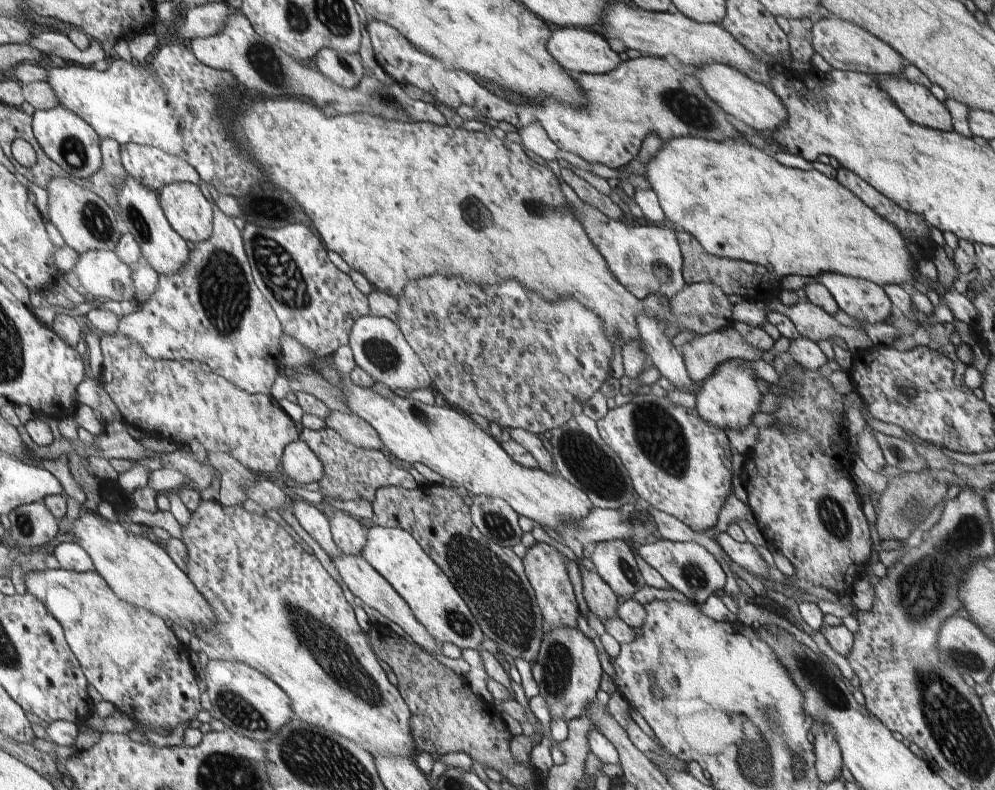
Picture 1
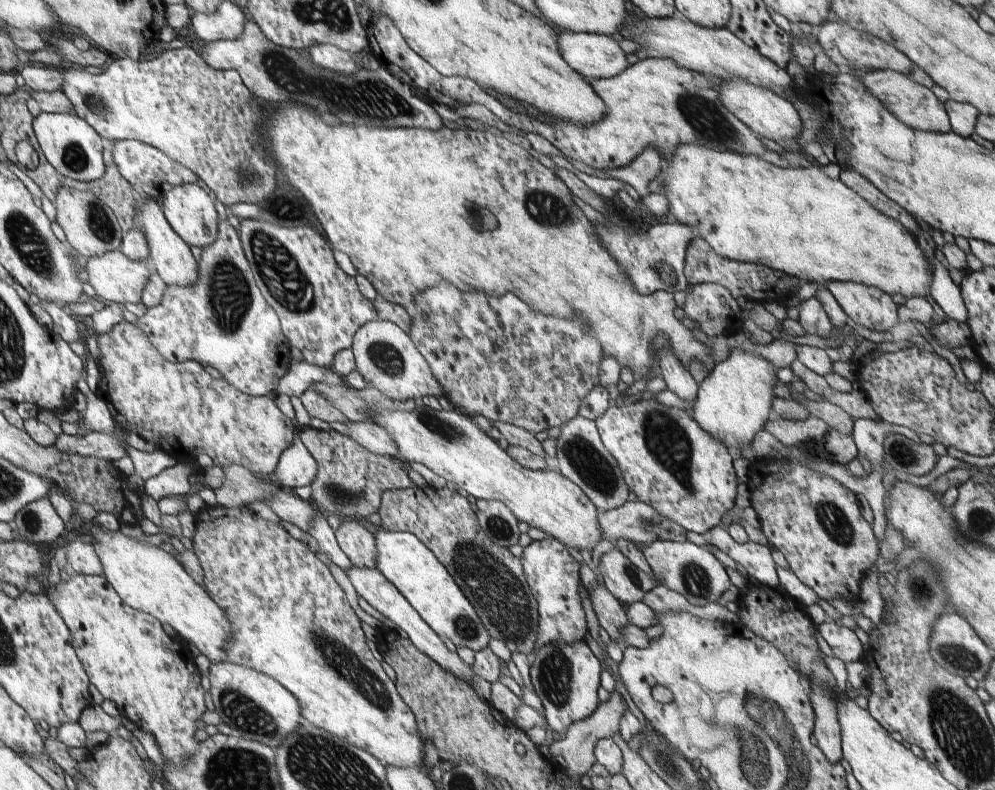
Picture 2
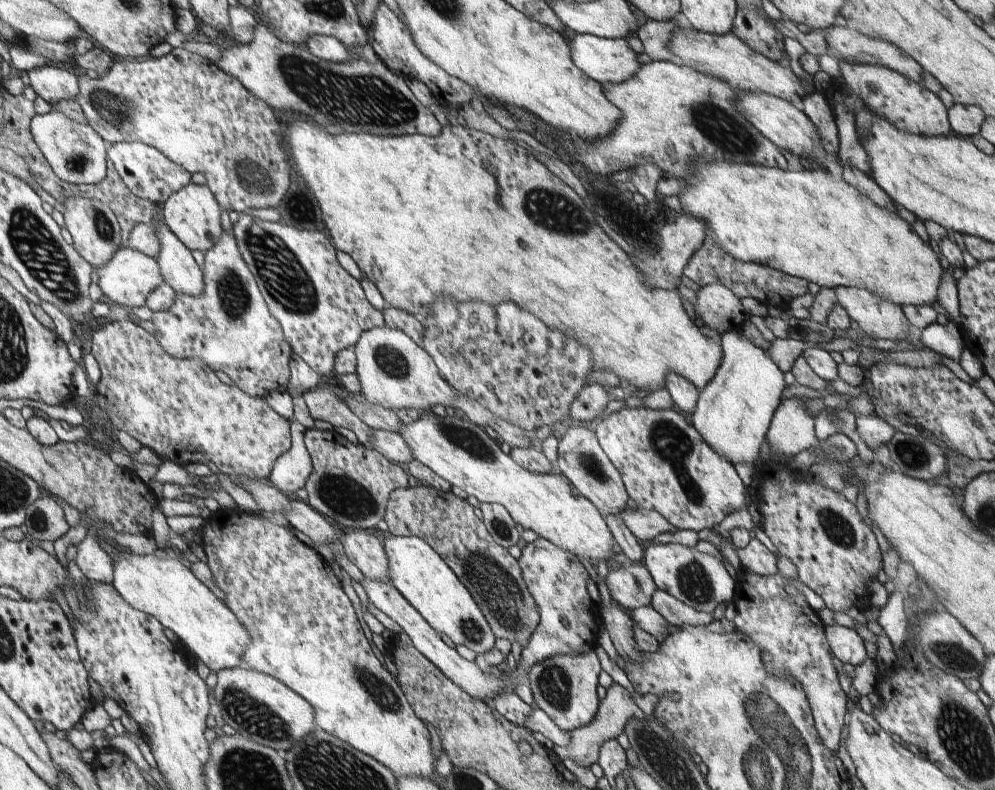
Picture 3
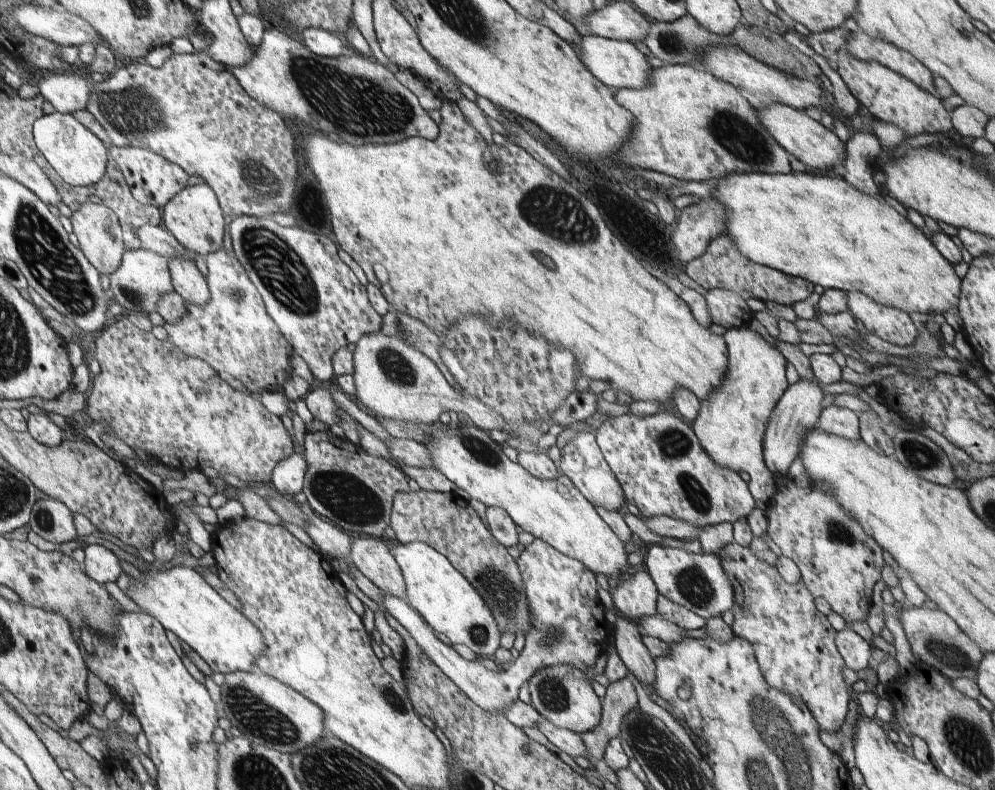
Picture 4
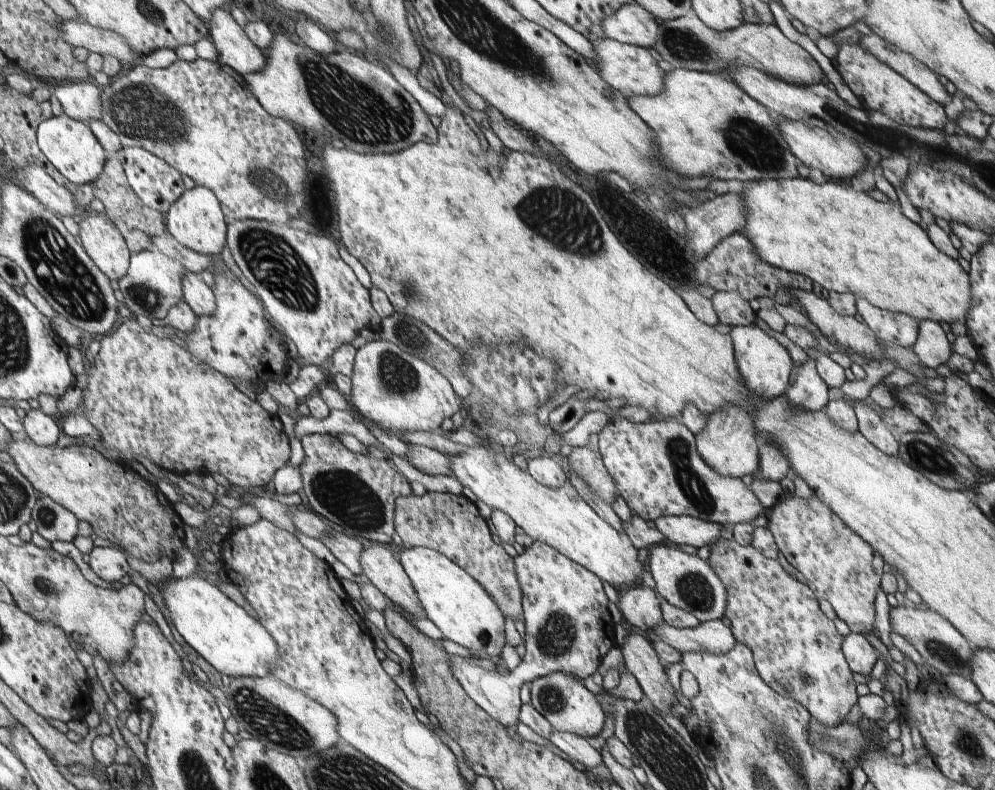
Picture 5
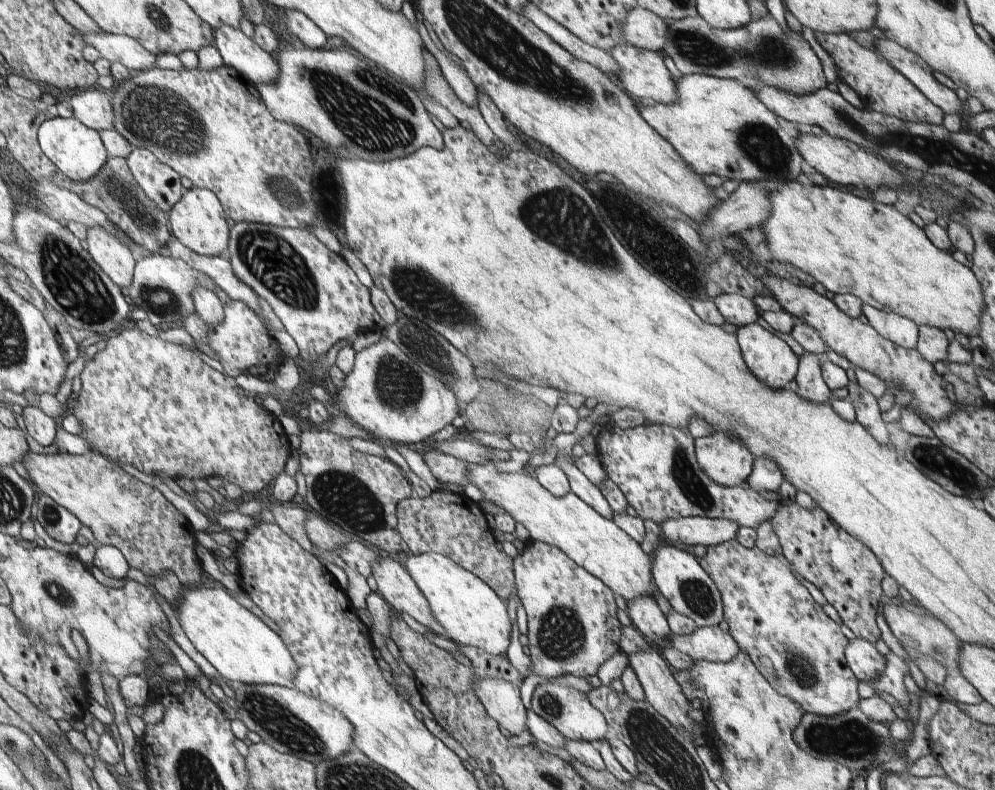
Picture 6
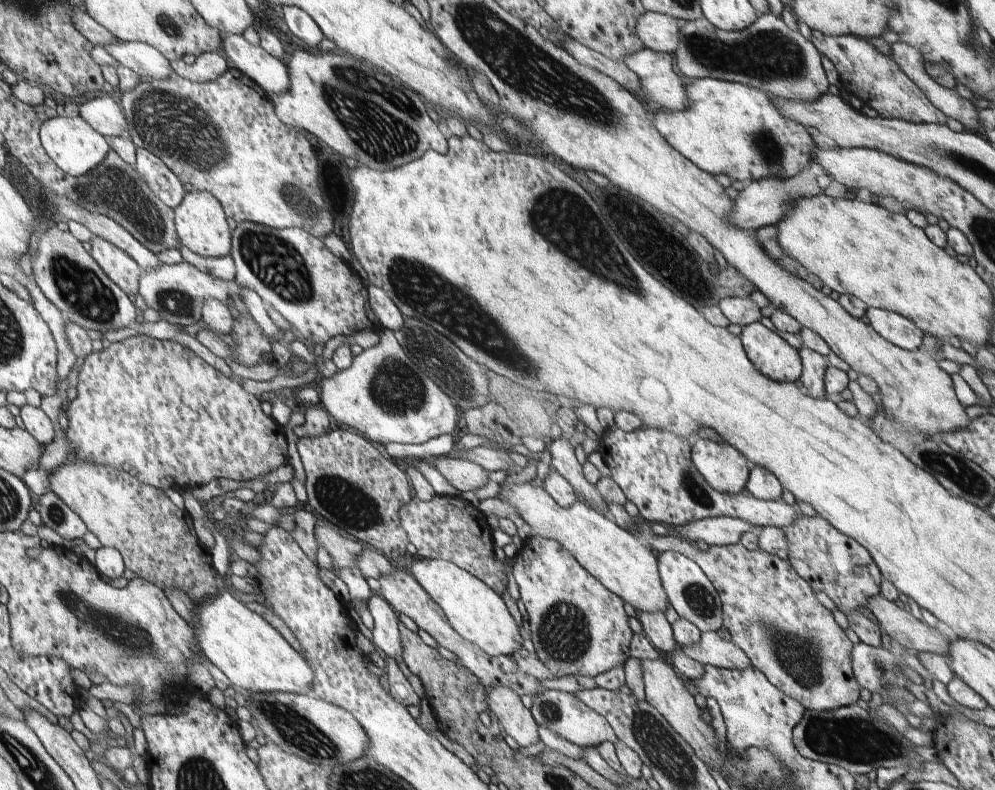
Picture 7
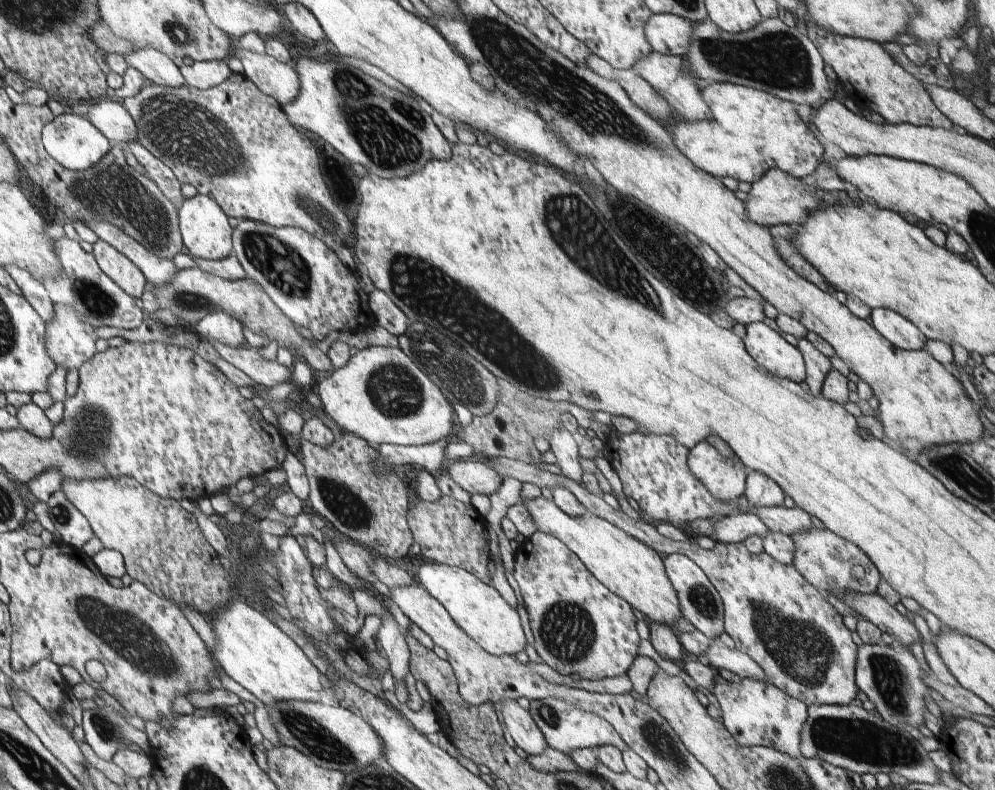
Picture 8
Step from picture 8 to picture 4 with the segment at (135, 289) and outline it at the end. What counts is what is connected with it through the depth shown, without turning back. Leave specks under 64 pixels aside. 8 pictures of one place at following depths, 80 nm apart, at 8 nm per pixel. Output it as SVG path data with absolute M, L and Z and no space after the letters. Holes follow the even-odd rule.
M84 203L77 211L73 211L70 218L73 224L73 233L76 234L82 252L89 258L102 274L111 275L118 270L125 256L124 243L122 242L122 229L118 223L116 213L104 203L101 205Z

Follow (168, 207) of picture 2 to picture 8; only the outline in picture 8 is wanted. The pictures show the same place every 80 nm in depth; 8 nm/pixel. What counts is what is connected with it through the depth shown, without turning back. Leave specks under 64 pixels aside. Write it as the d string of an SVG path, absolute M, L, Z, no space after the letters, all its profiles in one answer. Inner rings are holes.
M196 194L186 198L180 206L182 238L187 253L195 258L221 260L232 252L232 226L218 202L209 195Z

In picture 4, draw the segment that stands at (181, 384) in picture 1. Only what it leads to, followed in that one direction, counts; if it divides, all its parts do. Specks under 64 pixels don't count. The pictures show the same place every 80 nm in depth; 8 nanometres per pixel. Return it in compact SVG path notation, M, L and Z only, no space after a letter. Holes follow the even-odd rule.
M120 317L114 323L110 324L110 326L107 326L106 330L99 332L95 341L95 353L96 360L100 365L100 373L94 375L94 382L90 384L90 390L86 395L90 418L96 422L106 422L106 426L108 426L106 433L120 438L124 444L128 444L132 449L136 447L138 450L146 452L154 463L162 463L167 467L174 467L176 470L184 473L189 470L202 471L206 466L210 466L210 468L217 470L221 477L226 476L226 474L232 474L232 476L237 476L242 482L246 482L246 484L252 484L252 482L264 482L266 484L270 482L276 466L293 455L292 438L286 432L286 428L284 428L284 424L282 424L279 416L270 414L258 400L254 400L252 396L248 396L248 393L244 394L240 390L234 390L232 386L224 382L214 372L213 367L209 363L204 362L201 358L184 354L182 350L174 346L174 343L169 338L159 340L153 333L141 330L129 319Z

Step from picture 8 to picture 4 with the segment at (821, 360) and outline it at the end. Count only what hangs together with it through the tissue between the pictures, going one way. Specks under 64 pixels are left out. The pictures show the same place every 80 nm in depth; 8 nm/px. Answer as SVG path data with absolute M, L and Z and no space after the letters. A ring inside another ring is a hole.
M799 379L795 384L788 385L778 404L772 409L762 446L764 462L774 476L788 475L788 468L799 456L805 434L816 428L820 413L823 411L822 400L825 396L823 389L824 386L818 380Z

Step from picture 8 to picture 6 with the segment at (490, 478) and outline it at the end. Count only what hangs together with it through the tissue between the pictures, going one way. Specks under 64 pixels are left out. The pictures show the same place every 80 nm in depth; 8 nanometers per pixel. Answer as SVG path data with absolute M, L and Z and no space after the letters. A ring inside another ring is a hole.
M434 449L426 451L422 459L438 481L446 482L446 484L460 484L460 486L468 483L468 476L466 476L468 463L466 461Z

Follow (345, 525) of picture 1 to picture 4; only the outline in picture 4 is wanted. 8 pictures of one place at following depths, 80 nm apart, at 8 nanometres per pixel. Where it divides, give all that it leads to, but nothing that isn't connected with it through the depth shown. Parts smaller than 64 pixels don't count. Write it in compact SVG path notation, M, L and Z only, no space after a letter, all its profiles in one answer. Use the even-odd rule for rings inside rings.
M353 536L351 559L355 568L386 595L408 602L405 577L396 556L378 537Z

